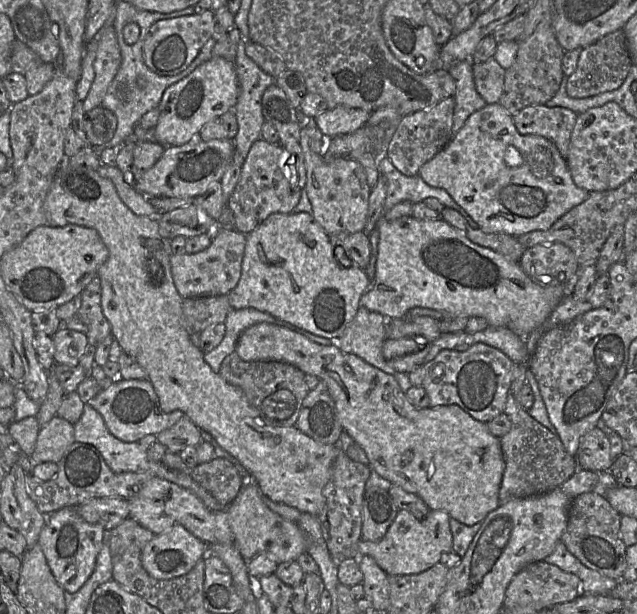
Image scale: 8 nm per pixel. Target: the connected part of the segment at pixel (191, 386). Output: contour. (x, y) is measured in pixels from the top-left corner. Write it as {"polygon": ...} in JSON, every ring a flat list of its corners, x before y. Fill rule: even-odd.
{"polygon":[[68,158,64,160,59,169,54,175,48,193,44,201,44,213,46,216,47,225,50,226,65,226,68,224,77,224,89,228,95,229,103,243,108,249,109,255,107,260,99,267,97,276,101,281,101,306,102,311,111,327,111,335,118,341,123,352,133,357,137,363,146,371,148,380,153,385,153,388,158,396,160,408,164,413,171,413,176,410,182,411,189,419,200,429,208,432,214,440,220,445,222,449,232,455,238,460,238,462,249,472,252,476,253,482,258,486,262,495,266,496,273,502,283,503,287,506,294,507,301,513,309,513,314,516,319,516,325,505,325,497,323,495,323,488,328,483,332,465,339,453,338,445,326,445,319,443,302,433,296,426,290,427,276,427,270,426,264,423,260,417,258,411,249,403,244,392,237,386,231,385,226,382,219,373,215,373,211,367,205,362,203,352,196,347,190,339,185,327,183,326,183,314,182,314,182,300,183,298,178,293,171,270,170,258,173,255,171,253,171,240,163,238,159,233,159,225,157,218,149,218,148,216,138,216,134,214,120,199,116,188,111,180,99,175,97,170,91,170,88,168,73,168,68,164],[154,258,164,268,165,276,160,285,154,285,149,277,148,273,148,261]]}

